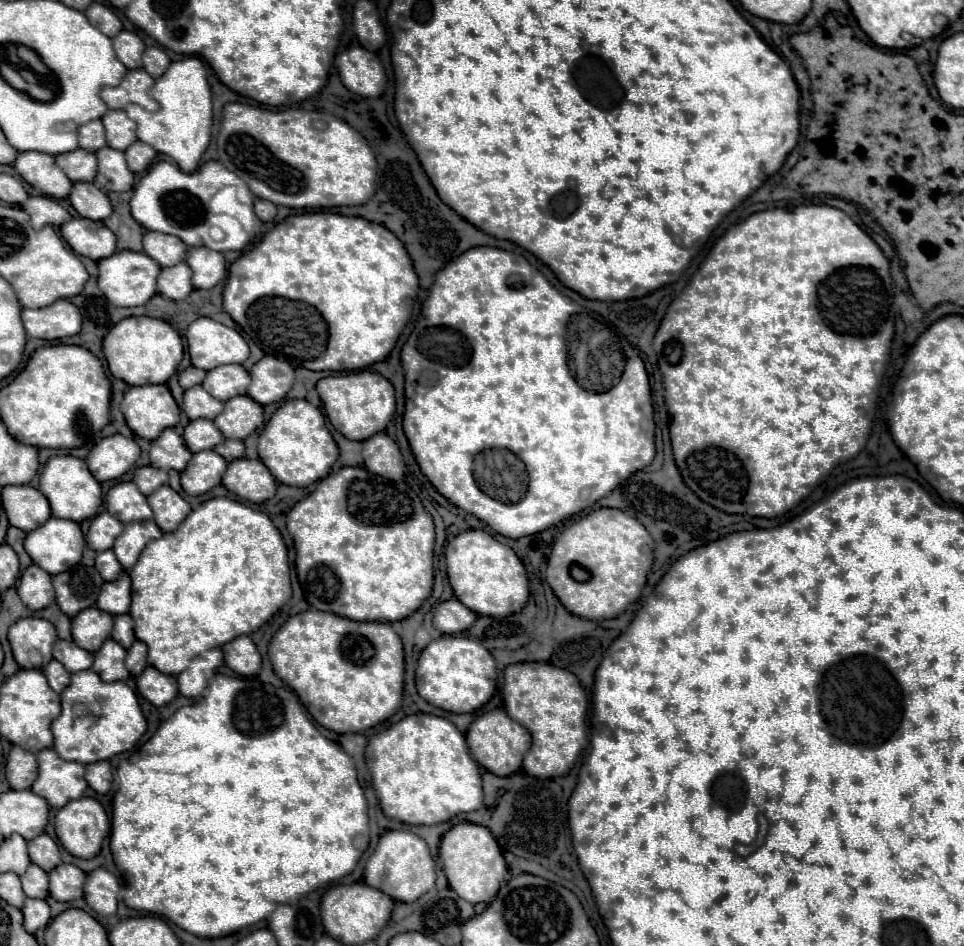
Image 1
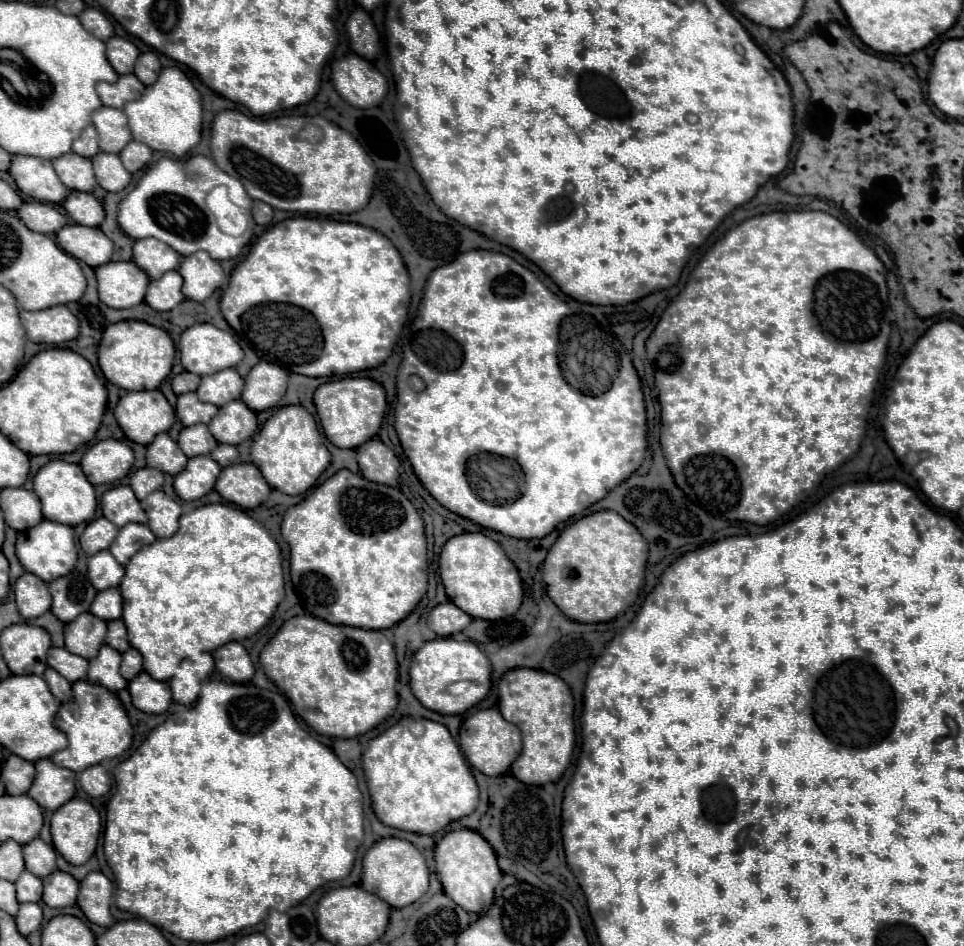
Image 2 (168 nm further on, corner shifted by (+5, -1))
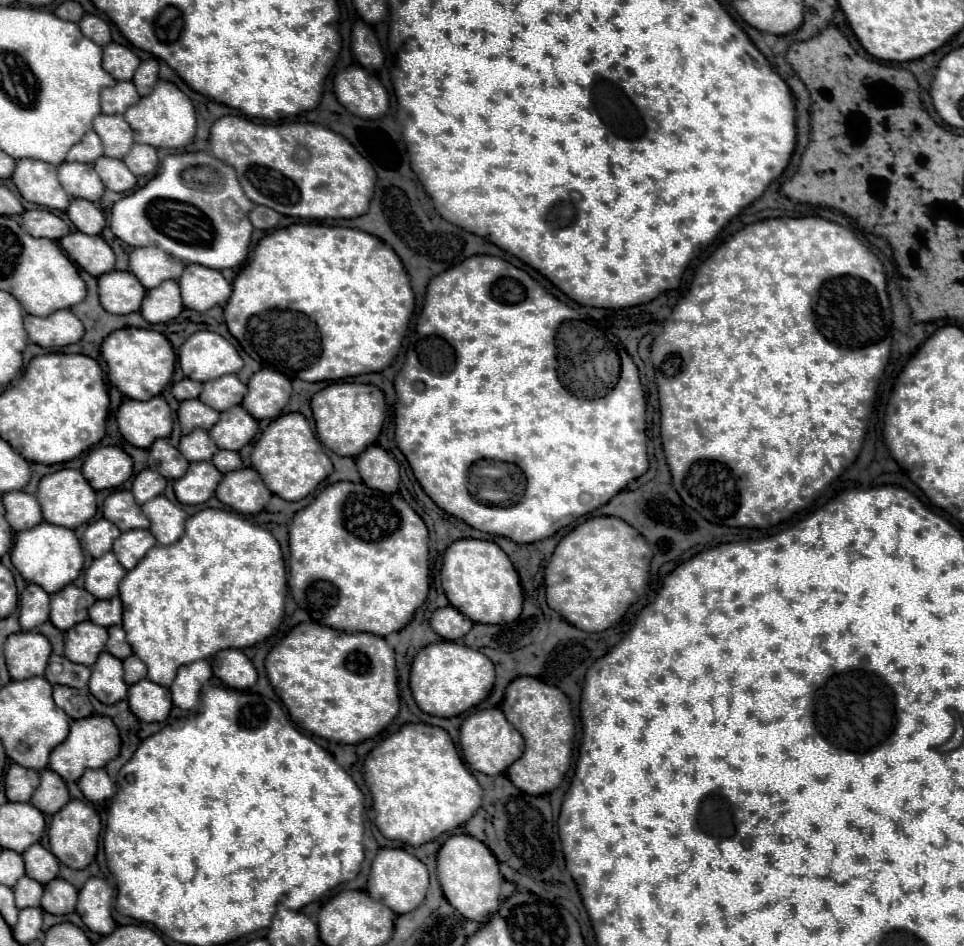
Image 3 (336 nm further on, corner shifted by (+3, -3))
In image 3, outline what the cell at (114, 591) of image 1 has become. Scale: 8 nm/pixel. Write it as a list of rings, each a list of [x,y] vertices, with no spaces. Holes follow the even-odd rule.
[[[112,597],[112,599],[102,599],[96,601],[90,609],[88,609],[90,621],[102,627],[112,627],[112,625],[120,625],[122,623],[122,603],[120,597]]]

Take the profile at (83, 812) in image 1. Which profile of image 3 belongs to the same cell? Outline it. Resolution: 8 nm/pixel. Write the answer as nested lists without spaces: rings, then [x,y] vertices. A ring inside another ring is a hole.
[[[72,799],[68,805],[64,805],[50,823],[48,837],[50,837],[50,851],[58,857],[60,863],[64,863],[70,869],[84,869],[96,855],[98,849],[98,837],[100,837],[100,817],[96,809],[90,803]]]

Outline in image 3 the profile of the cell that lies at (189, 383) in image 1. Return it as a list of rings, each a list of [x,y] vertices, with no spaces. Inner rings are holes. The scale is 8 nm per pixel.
[[[182,379],[178,383],[172,385],[172,395],[178,399],[178,401],[184,401],[184,399],[196,399],[202,391],[202,383],[196,383],[192,379]]]

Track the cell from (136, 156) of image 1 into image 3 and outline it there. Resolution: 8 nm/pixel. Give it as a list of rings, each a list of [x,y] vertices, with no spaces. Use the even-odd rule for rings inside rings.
[[[134,143],[130,153],[124,157],[126,167],[134,173],[134,175],[148,175],[156,171],[158,165],[158,157],[156,157],[156,149],[150,145],[140,145]]]

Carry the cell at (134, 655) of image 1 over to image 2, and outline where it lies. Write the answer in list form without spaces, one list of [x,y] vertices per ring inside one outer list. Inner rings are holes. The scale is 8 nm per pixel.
[[[128,649],[126,653],[122,653],[122,667],[120,673],[126,681],[134,679],[138,673],[142,673],[142,655],[136,649]]]

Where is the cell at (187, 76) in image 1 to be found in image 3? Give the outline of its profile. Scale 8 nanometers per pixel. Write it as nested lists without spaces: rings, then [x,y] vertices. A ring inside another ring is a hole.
[[[158,81],[150,95],[142,97],[140,103],[128,107],[124,117],[128,119],[134,131],[136,143],[146,143],[152,147],[166,147],[166,149],[184,149],[194,143],[196,109],[190,97],[172,81]]]

